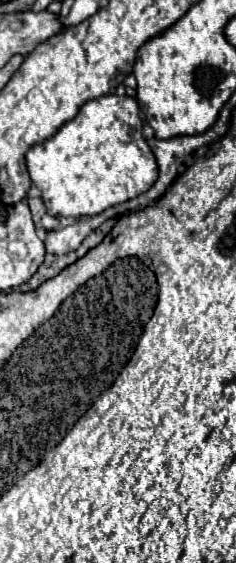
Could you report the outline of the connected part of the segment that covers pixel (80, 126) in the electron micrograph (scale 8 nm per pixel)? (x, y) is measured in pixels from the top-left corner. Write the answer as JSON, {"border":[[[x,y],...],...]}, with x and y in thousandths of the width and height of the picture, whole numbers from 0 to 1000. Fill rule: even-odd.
{"border":[[[449,167],[347,185],[331,206],[280,217],[229,238],[229,245],[153,256],[119,266],[110,295],[136,327],[169,337],[169,352],[195,366],[195,377],[246,387],[407,384],[449,369],[475,369],[508,359],[593,348],[602,341],[644,334],[669,313],[661,281],[644,277],[644,266],[627,263],[602,242],[602,210],[593,210],[585,185],[568,174],[500,171],[500,167]]]}

